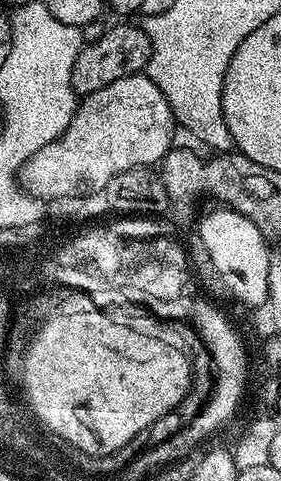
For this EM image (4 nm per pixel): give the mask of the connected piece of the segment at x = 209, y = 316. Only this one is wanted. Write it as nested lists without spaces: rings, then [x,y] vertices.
[[[198,292],[179,294],[177,301],[155,301],[149,311],[156,317],[171,321],[191,323],[198,331],[202,341],[211,353],[215,367],[215,385],[213,393],[201,408],[201,411],[190,422],[201,438],[206,442],[213,437],[213,432],[223,429],[234,417],[237,407],[242,403],[249,381],[249,359],[245,350],[241,349],[241,337],[232,327],[226,315],[211,302],[199,297]]]

